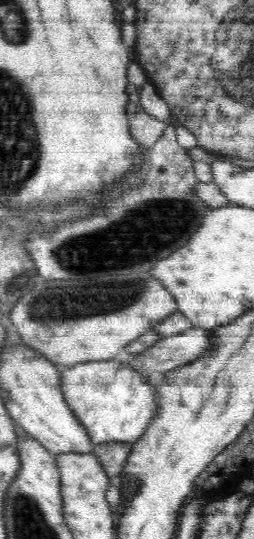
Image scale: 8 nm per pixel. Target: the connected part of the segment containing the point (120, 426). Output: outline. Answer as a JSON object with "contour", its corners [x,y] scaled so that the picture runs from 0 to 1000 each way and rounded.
{"contour":[[[453,666],[346,670],[236,692],[240,725],[295,776],[343,794],[374,826],[413,820],[528,824],[618,772],[618,727],[591,707],[500,673]]]}

